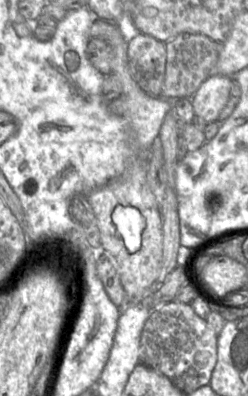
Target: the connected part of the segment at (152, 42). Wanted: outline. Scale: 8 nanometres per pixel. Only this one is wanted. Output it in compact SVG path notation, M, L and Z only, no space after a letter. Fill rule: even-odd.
M134 32L128 37L127 42L128 68L138 86L148 95L160 97L166 66L165 43L142 32Z

